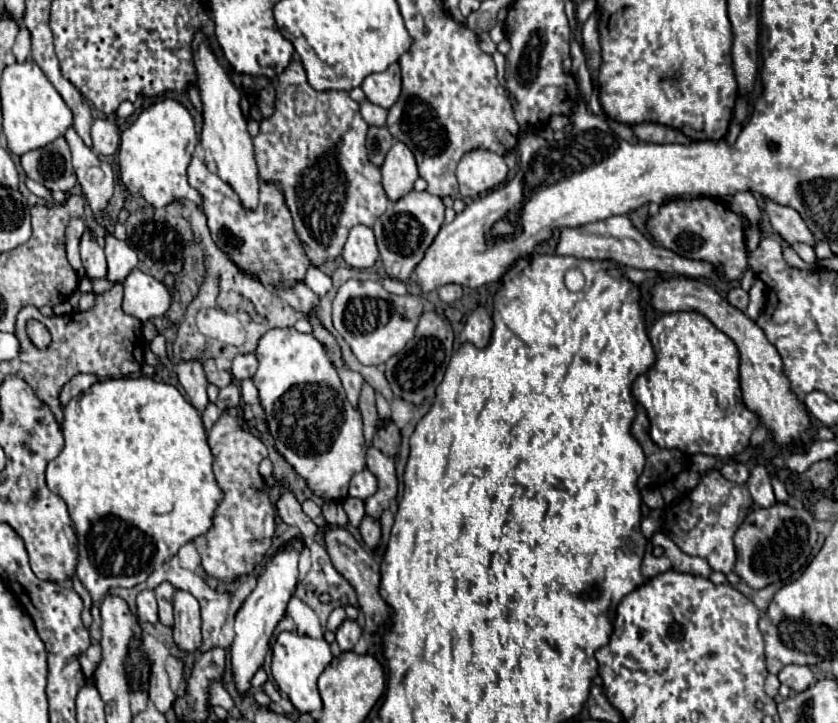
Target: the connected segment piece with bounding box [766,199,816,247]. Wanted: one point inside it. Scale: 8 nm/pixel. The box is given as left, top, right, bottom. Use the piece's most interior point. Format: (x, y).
(789, 224)

